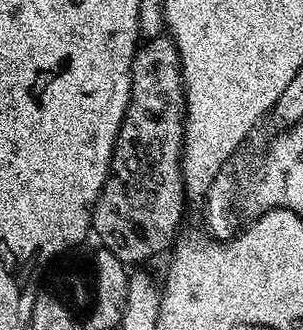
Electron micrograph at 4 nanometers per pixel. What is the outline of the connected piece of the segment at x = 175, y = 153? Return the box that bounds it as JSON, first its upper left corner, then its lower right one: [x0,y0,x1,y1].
[92,36,186,264]

